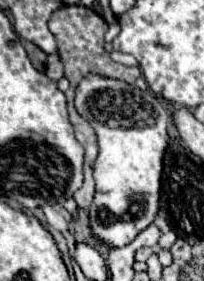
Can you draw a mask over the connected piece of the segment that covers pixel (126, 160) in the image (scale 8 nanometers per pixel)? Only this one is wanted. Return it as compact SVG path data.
M94 73L80 81L76 89L76 109L96 129L100 147L94 165L96 195L88 217L90 229L94 237L110 247L124 247L144 231L158 213L170 113L152 91L140 91L124 81Z

